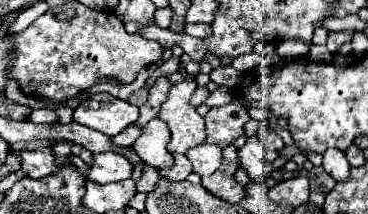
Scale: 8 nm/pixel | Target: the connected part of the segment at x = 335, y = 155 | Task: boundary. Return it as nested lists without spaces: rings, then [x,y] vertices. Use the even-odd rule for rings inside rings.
[[[328,148],[328,152],[324,152],[322,166],[336,182],[346,182],[350,178],[350,164],[345,152],[340,152],[338,148]]]

